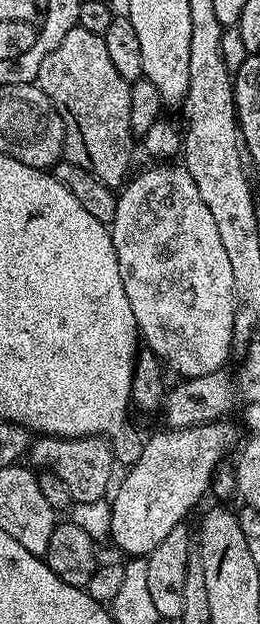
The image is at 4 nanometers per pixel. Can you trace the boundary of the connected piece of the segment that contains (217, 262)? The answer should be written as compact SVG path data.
M156 164L153 166L156 166L153 170L142 171L136 179L133 177L119 191L114 220L110 224L114 252L118 256L118 268L122 272L122 284L126 288L126 300L130 300L130 308L134 312L136 328L143 345L147 349L153 350L165 367L172 369L173 366L184 378L206 376L215 370L225 369L226 363L224 361L228 358L228 349L233 349L234 346L232 340L234 336L234 312L236 311L234 271L230 268L230 259L226 257L222 239L218 236L218 227L214 225L214 216L210 216L210 208L206 208L194 180L190 180L190 172L186 172L183 165L180 164Z

